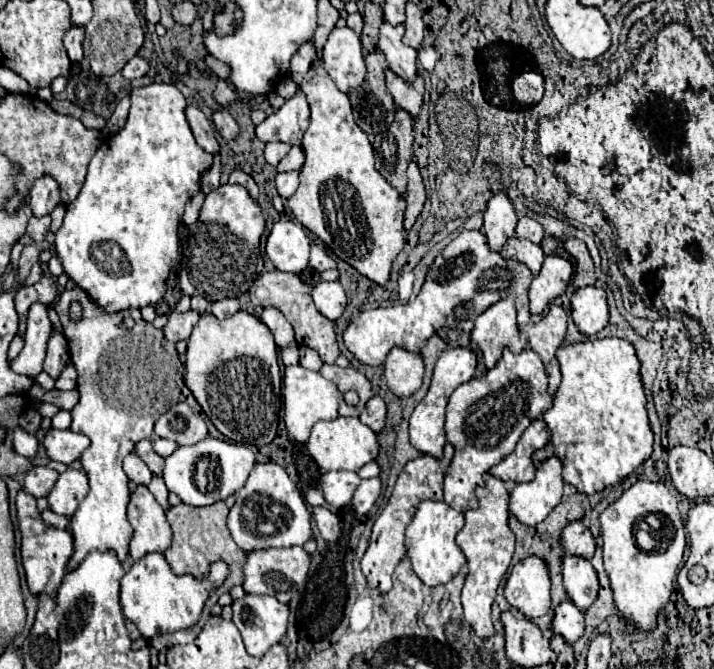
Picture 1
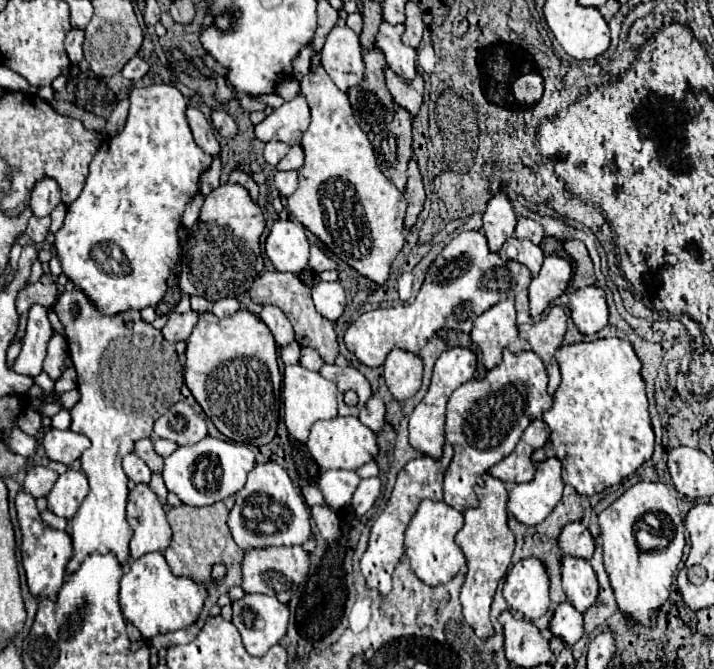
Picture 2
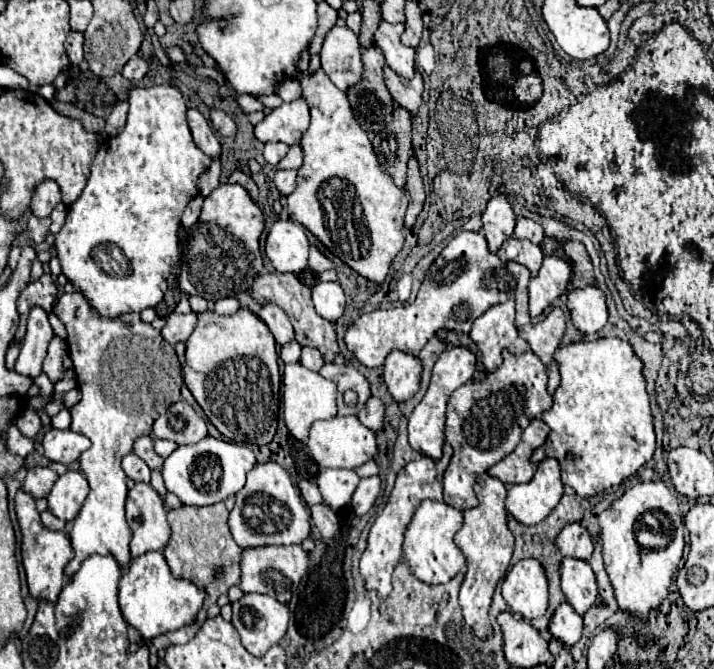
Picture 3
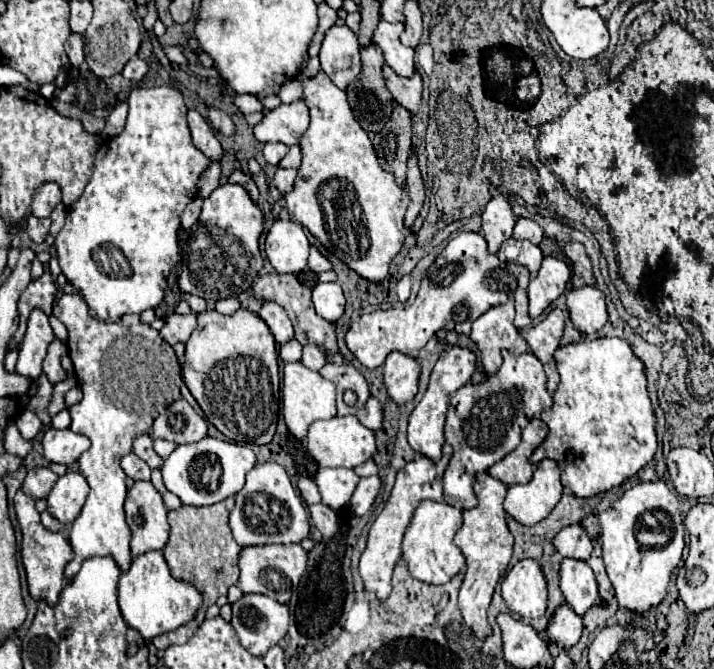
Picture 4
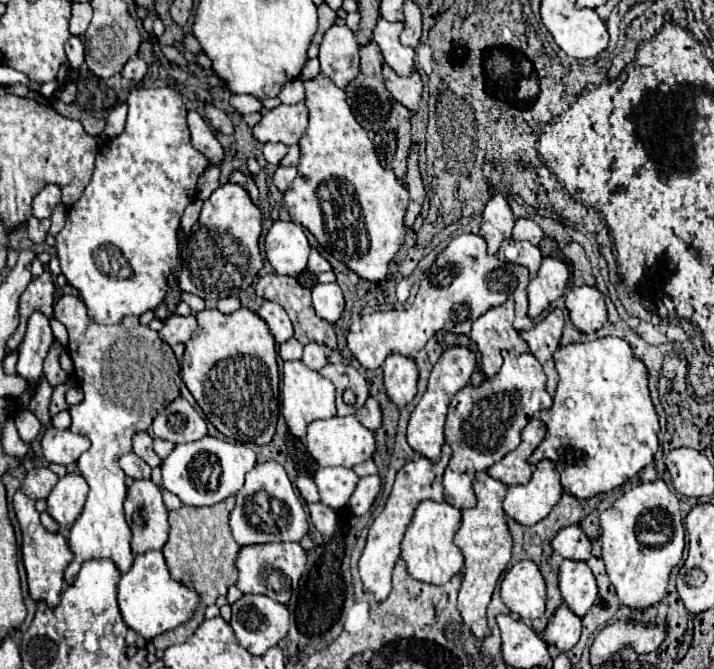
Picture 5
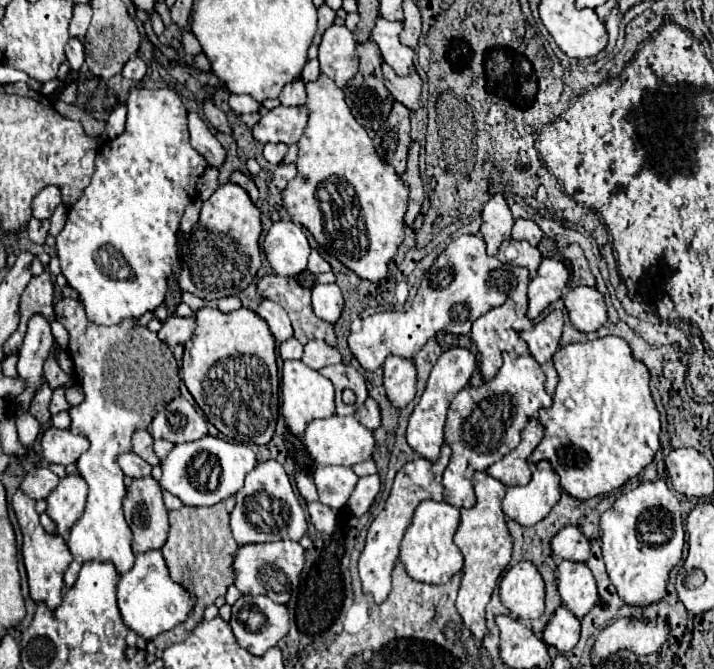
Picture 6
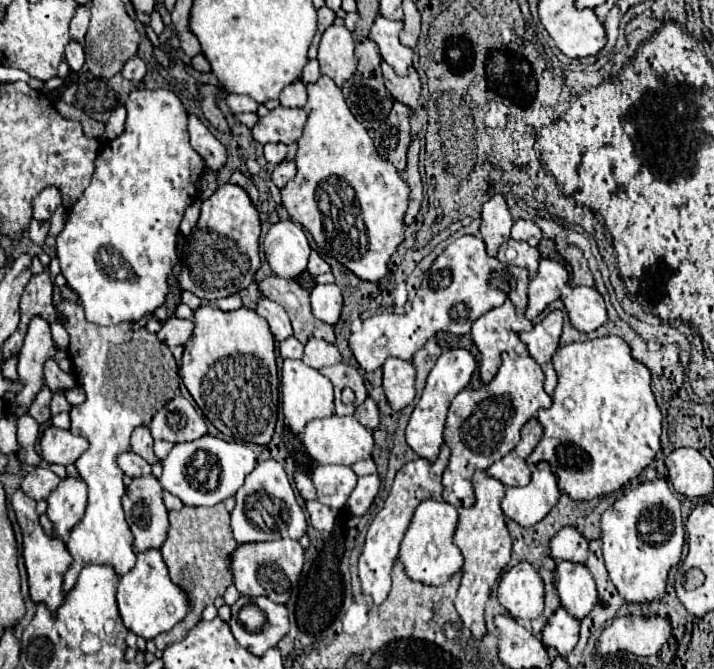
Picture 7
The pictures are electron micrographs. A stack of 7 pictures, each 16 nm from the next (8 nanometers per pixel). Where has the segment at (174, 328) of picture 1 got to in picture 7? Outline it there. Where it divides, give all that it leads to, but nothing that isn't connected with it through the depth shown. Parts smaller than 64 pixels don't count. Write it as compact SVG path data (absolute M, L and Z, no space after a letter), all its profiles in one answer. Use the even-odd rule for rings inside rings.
M170 318L162 324L160 332L156 334L158 340L162 340L166 346L184 346L186 340L192 336L192 320L178 320Z

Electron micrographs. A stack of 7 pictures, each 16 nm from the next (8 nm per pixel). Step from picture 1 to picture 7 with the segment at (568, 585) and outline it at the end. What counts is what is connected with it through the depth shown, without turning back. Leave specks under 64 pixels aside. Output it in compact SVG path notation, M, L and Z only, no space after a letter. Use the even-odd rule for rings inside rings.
M560 562L556 568L556 592L560 606L576 620L586 618L598 600L596 584L584 564Z

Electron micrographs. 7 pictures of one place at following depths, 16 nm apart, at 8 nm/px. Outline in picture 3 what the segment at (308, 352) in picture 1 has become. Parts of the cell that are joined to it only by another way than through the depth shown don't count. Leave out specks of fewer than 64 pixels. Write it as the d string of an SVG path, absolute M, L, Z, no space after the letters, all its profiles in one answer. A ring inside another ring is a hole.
M304 346L304 348L302 348L302 358L300 358L300 362L302 362L306 368L314 370L314 372L318 372L318 368L326 364L324 356L322 356L320 350L314 348L314 346Z

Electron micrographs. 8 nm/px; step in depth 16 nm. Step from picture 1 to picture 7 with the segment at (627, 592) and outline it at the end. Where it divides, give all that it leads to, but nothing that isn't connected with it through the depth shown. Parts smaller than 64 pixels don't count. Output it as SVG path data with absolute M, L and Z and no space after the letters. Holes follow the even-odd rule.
M666 480L644 482L626 492L602 514L602 552L608 574L626 602L652 602L664 596L666 578L672 566L680 562L685 544L680 500L668 488ZM642 518L642 536L640 536Z

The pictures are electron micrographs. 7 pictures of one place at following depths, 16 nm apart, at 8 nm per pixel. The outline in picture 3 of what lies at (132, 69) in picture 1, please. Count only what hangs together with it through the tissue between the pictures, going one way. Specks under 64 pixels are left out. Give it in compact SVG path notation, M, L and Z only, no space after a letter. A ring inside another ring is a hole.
M134 56L134 58L130 58L128 64L124 66L122 76L128 78L128 80L142 80L146 72L148 72L148 64L146 64L142 58Z

